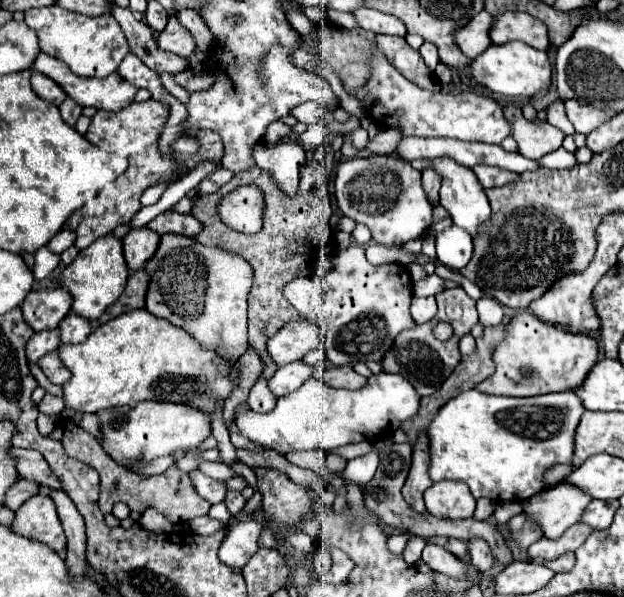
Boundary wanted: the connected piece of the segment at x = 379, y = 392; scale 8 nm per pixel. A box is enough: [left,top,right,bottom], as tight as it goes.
[236,373,420,455]

